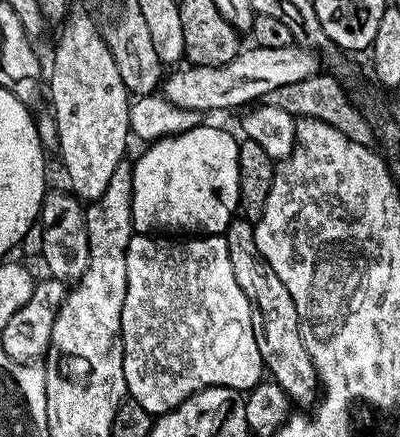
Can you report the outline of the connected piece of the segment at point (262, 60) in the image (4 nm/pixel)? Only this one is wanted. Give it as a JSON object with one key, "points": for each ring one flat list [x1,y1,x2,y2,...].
{"points":[[248,46,230,62,213,68,198,64,169,71,162,84,162,95,178,108,203,114,208,114,211,108,243,109,253,102,263,101,274,90,278,90,278,86,290,86,290,82,302,82,317,75,321,68,316,60,319,60,317,53,299,46,282,46,278,50]]}

